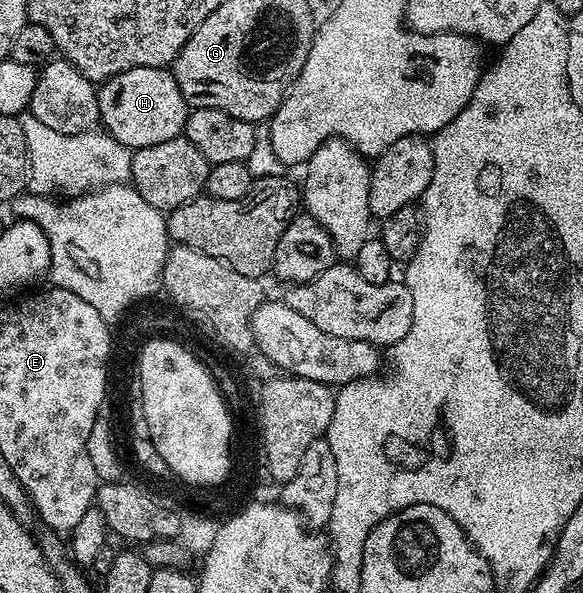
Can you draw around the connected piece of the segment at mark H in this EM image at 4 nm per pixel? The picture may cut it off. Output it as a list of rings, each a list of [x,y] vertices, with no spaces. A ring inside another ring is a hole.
[[[128,68],[128,72],[101,83],[97,91],[98,117],[105,133],[131,151],[148,148],[148,144],[164,144],[164,140],[177,138],[186,129],[188,107],[169,69]]]

